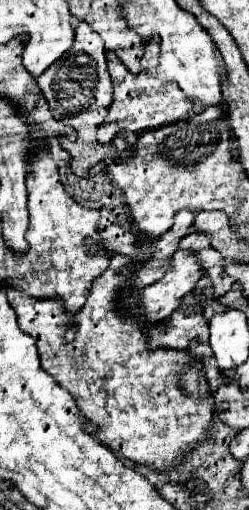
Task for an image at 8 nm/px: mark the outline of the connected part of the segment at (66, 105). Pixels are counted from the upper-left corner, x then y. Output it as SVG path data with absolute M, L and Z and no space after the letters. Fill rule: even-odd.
M80 22L80 26L76 28L72 50L66 52L66 56L62 56L58 62L54 62L42 76L38 76L36 82L44 92L56 120L64 120L90 108L110 108L114 88L106 68L106 52L102 38L86 22Z

